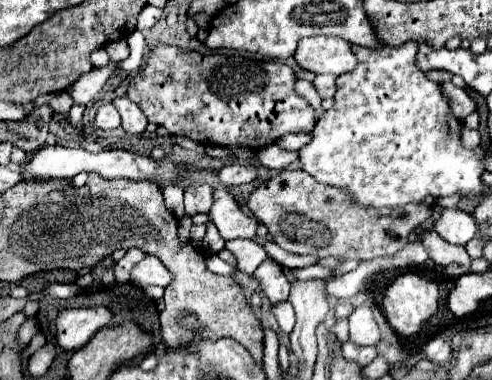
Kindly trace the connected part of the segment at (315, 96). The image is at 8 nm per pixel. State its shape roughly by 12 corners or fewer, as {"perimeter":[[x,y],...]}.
{"perimeter":[[299,80],[297,94],[317,110],[317,120],[323,114],[319,92],[313,82]]}

